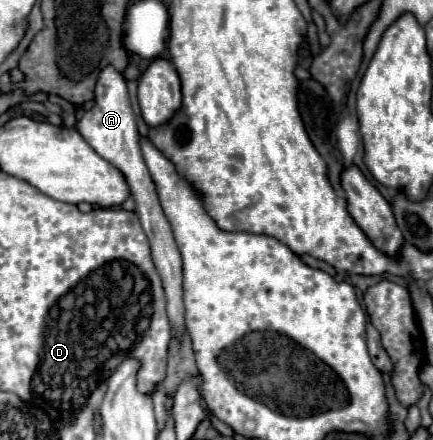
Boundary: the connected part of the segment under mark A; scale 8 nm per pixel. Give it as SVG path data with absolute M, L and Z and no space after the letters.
M108 64L100 72L96 88L94 88L94 106L90 110L86 110L84 116L80 118L78 130L84 136L84 140L102 158L106 158L112 166L116 166L126 176L126 180L130 184L132 198L136 202L136 214L140 216L142 228L144 228L144 232L150 240L152 258L154 258L154 264L156 264L156 268L162 276L162 282L164 282L164 292L166 292L166 300L168 300L168 318L170 318L170 324L172 324L174 332L180 336L184 332L182 258L180 258L176 240L172 236L172 228L170 228L168 220L164 218L156 186L152 182L152 176L150 176L150 172L146 168L146 162L142 158L142 152L140 152L140 134L138 134L138 126L136 126L136 114L134 114L132 104L130 104L126 80L124 80L122 72L118 72L112 64Z

